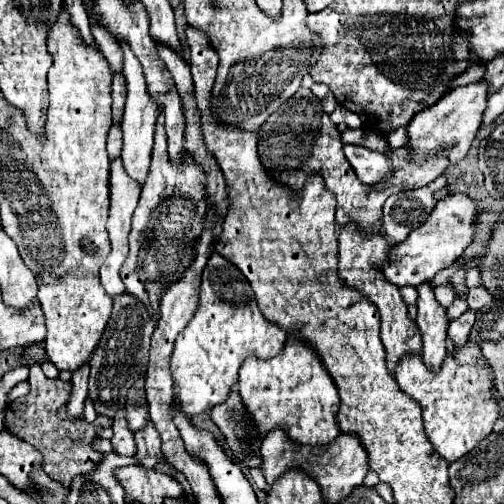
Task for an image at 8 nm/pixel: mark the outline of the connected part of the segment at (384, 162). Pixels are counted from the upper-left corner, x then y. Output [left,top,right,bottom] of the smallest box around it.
[343,145,389,185]

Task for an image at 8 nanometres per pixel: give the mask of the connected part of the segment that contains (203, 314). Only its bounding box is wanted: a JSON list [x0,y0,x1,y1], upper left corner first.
[171,253,287,417]

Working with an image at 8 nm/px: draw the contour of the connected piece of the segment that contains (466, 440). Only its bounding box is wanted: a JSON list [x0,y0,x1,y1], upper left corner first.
[395,341,499,463]

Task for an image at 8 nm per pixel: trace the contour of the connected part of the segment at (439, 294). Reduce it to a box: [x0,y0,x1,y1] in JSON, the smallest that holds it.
[435,285,455,308]

